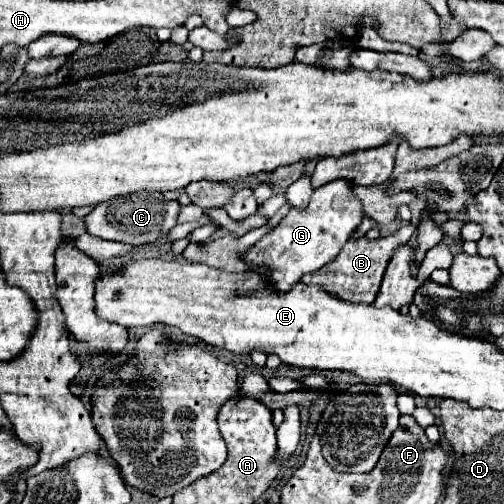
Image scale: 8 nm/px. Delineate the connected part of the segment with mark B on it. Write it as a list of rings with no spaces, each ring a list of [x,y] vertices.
[[[407,222],[393,234],[393,238],[391,236],[389,238],[377,238],[377,240],[369,240],[365,236],[363,238],[349,238],[345,248],[329,264],[325,264],[325,268],[305,276],[305,284],[319,284],[321,288],[327,288],[329,292],[333,292],[335,296],[341,296],[345,300],[371,304],[379,292],[379,284],[383,278],[385,266],[393,256],[393,250],[399,244],[409,242],[411,236],[415,234],[415,230],[417,230],[417,226]]]

